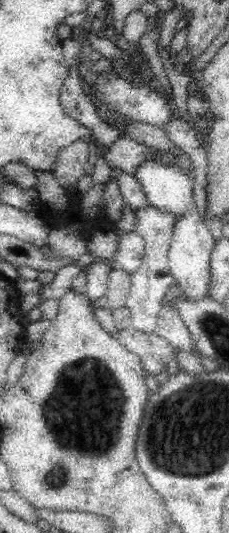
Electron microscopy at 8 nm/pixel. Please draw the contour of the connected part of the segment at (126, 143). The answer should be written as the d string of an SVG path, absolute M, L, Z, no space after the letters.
M121 136L114 140L112 144L102 148L102 159L112 170L118 170L126 175L132 175L136 168L148 160L155 158L161 164L171 164L174 166L174 159L167 152L157 152L146 145L140 145L128 137Z

